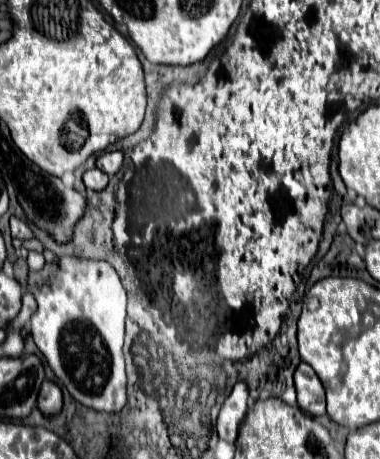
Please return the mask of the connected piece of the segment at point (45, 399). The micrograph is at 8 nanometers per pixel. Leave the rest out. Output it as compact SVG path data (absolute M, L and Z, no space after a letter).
M45 381L39 391L39 409L45 415L55 415L59 413L63 405L63 391L55 381Z

